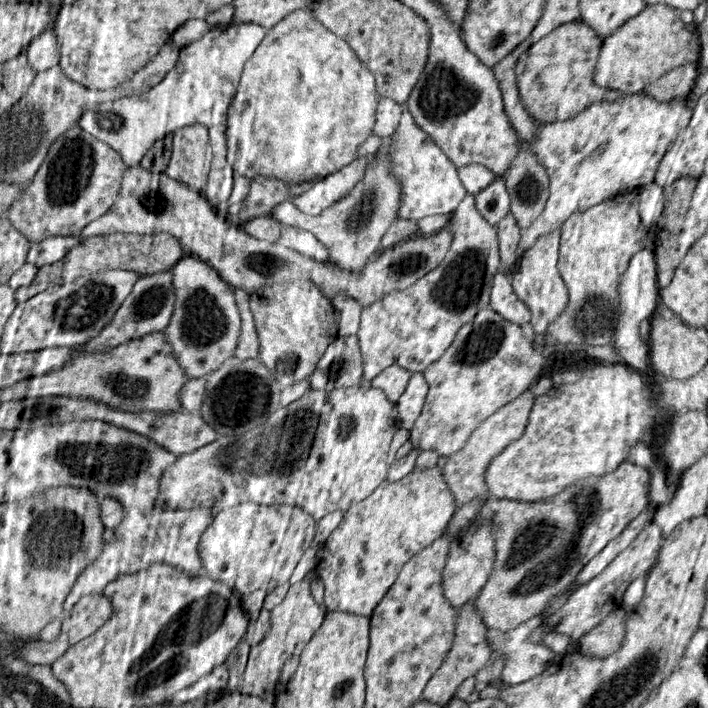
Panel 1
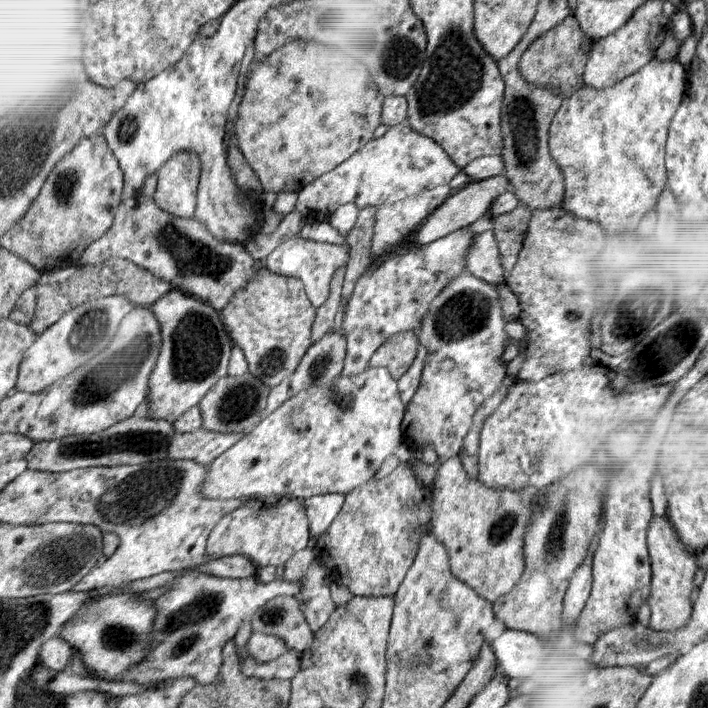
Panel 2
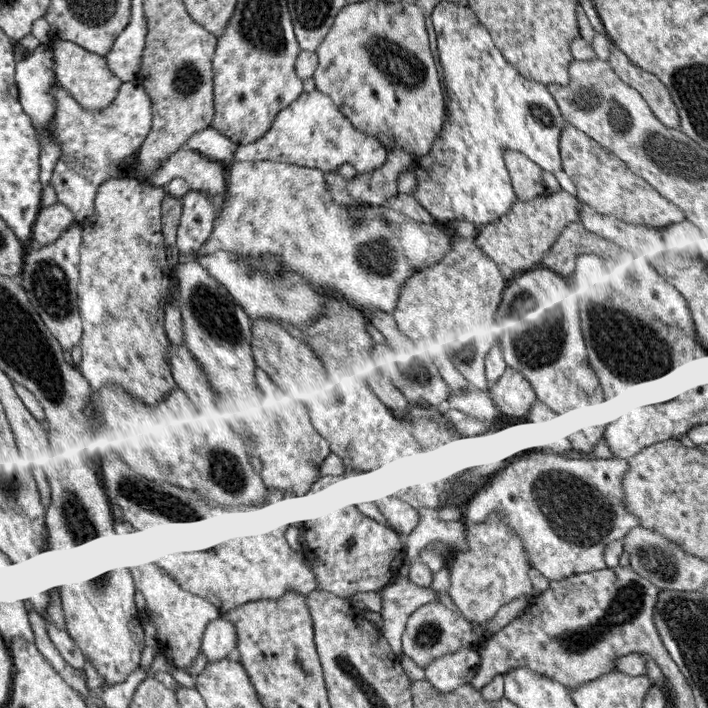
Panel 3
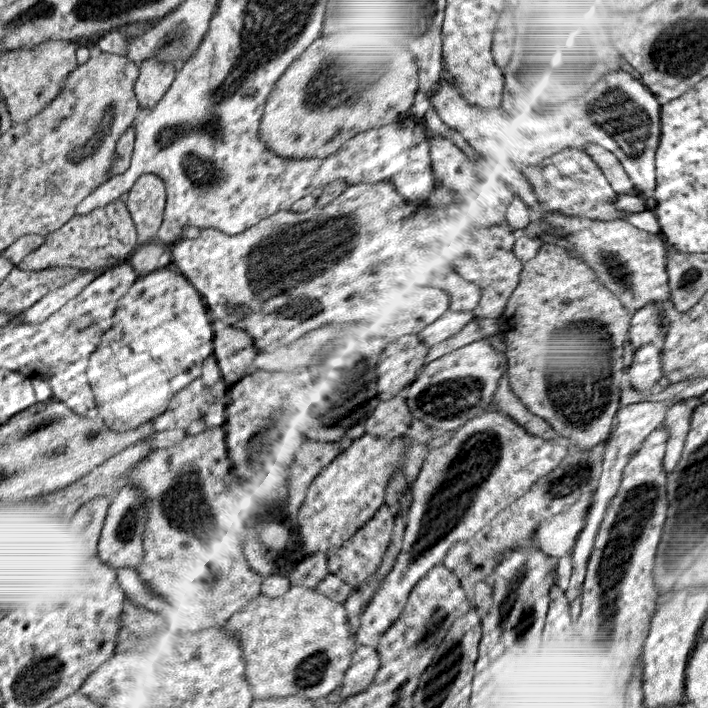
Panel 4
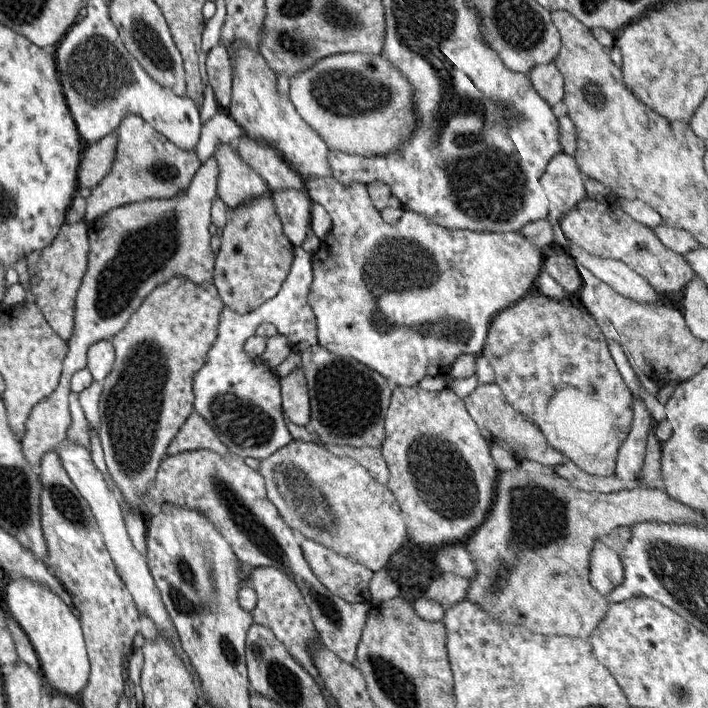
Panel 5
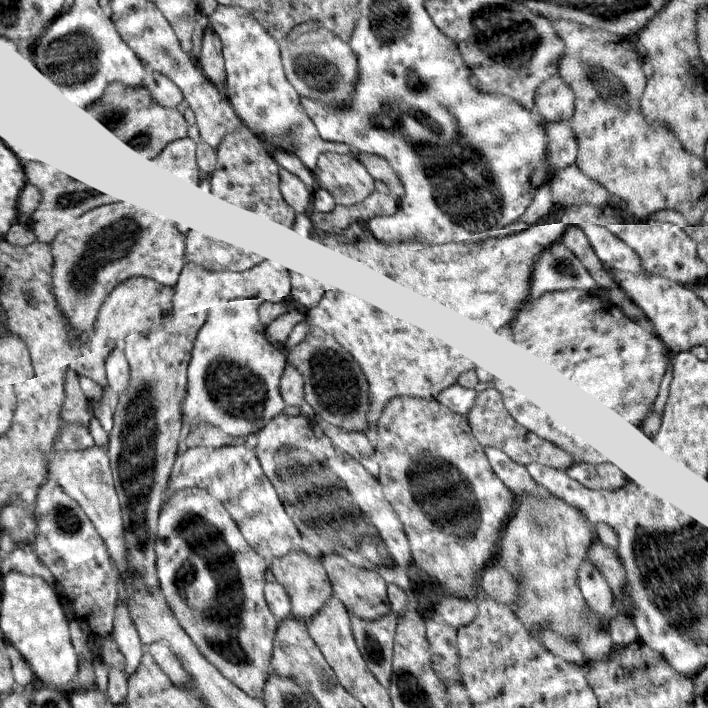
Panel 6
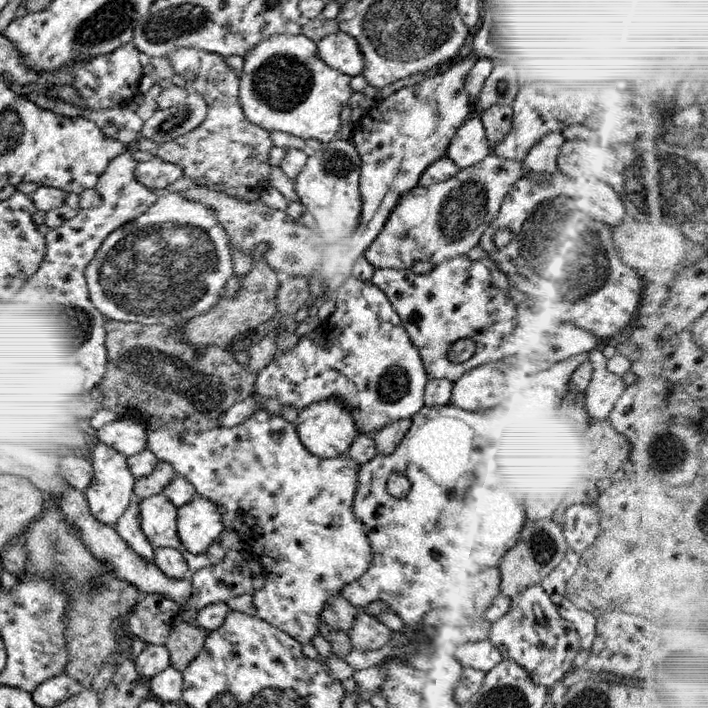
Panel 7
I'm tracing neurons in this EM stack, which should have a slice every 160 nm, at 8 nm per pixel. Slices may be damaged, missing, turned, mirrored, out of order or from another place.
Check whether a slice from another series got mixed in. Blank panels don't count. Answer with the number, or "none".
7

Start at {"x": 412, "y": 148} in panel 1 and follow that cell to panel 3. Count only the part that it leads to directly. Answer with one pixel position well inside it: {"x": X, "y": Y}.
{"x": 306, "y": 130}

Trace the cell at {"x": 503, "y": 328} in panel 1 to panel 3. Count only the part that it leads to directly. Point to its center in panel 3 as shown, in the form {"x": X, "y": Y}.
{"x": 291, "y": 456}

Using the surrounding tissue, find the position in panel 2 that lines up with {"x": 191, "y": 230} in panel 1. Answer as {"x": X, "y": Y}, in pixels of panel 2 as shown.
{"x": 184, "y": 251}

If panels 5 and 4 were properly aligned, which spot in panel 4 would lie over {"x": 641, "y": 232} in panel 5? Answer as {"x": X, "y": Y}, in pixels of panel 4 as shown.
{"x": 70, "y": 231}

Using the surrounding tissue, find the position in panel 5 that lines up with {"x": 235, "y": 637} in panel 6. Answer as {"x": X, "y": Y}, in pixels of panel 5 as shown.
{"x": 216, "y": 632}

